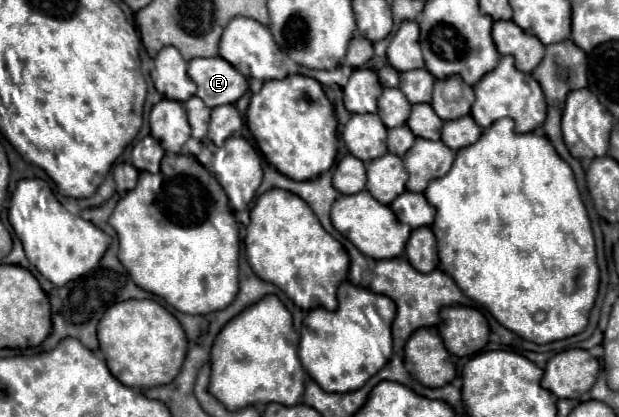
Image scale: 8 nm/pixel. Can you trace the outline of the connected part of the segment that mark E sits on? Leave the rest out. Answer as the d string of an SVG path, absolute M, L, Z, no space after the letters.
M220 56L190 60L188 76L198 86L196 96L202 98L210 108L234 104L248 92L248 78Z

